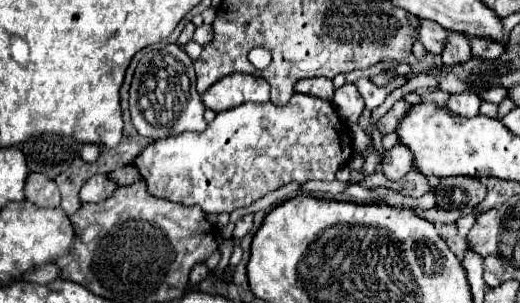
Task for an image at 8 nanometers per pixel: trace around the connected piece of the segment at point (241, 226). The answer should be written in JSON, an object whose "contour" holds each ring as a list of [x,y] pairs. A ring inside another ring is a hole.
{"contour":[[[244,215],[242,219],[238,219],[236,221],[236,227],[234,227],[234,237],[244,237],[244,235],[248,235],[250,233],[250,229],[252,229],[252,215]]]}

